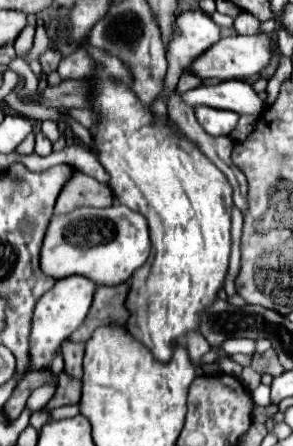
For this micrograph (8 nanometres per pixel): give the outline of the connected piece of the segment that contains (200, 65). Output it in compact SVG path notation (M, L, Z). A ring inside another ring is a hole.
M265 33L261 35L253 35L253 37L241 37L241 35L233 35L233 37L225 37L221 41L217 41L217 45L209 47L209 51L205 51L205 55L201 55L201 59L193 59L193 63L189 63L189 67L185 67L185 73L191 73L195 77L201 79L247 79L253 73L259 73L263 67L269 65L269 37Z

